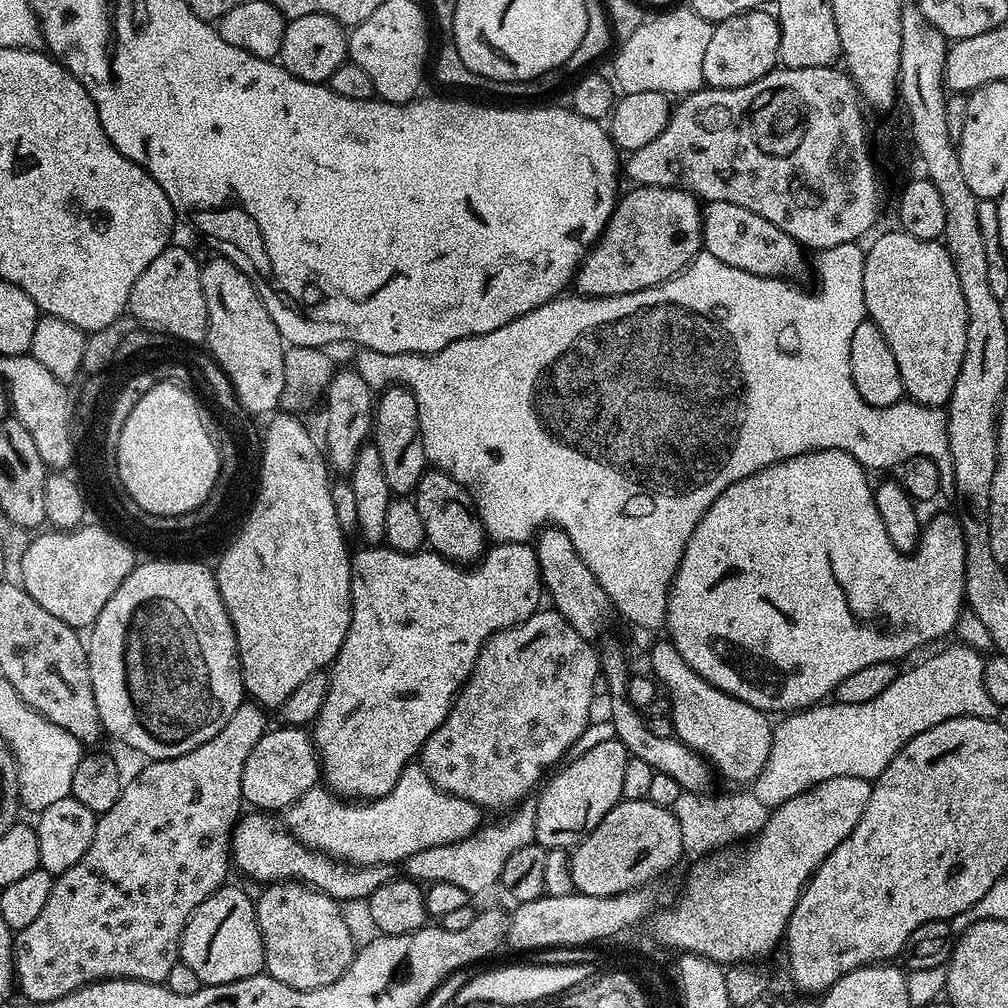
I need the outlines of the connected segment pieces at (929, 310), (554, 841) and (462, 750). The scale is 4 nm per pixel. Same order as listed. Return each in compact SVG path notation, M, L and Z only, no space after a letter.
M903 230L884 232L872 245L867 245L864 254L864 273L862 274L862 290L868 311L867 319L882 330L882 338L886 338L886 346L890 346L890 354L894 354L894 362L898 362L898 374L902 374L902 386L909 401L933 406L947 405L952 397L954 382L958 382L958 374L962 370L962 358L966 354L966 298L962 298L962 286L958 282L958 273L954 270L954 262L950 262L950 254L944 249L940 240L923 240L914 238Z
M615 739L601 742L598 746L594 746L594 750L586 750L586 754L569 759L539 789L535 797L537 806L535 843L544 849L572 850L584 841L598 826L598 822L606 818L608 811L620 803L622 777L626 774L626 762L629 758L624 743Z
M538 610L530 618L526 618L526 622L522 622L514 628L508 628L505 632L493 632L488 637L488 641L482 646L478 658L474 662L474 670L468 675L468 681L464 683L463 688L456 693L452 701L452 708L446 714L442 726L438 726L438 730L434 730L434 734L430 734L430 738L426 738L423 748L418 753L418 763L421 768L426 770L430 782L434 782L434 786L438 786L443 792L449 792L458 798L466 798L470 802L474 802L481 810L487 810L487 808L492 812L498 811L499 808L512 810L521 801L529 799L537 791L541 781L571 753L574 742L578 742L582 730L586 730L590 723L590 702L594 690L594 678L600 675L600 658L597 649L589 640L582 638L582 634L578 634L578 630L574 630L574 626L570 626L570 622L566 622L566 618L562 618L554 610L544 611Z

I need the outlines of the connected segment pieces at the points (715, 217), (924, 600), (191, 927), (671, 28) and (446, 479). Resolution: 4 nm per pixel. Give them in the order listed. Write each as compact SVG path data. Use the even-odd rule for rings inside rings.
M707 201L702 208L704 221L703 251L709 252L718 262L726 262L726 266L746 270L759 276L777 278L796 278L804 272L805 249L786 230L778 230L774 222L766 222L766 218L758 218L754 210L745 210L742 206L734 206L734 202Z
M818 450L817 452L808 452L805 456L795 456L794 458L786 458L777 464L766 466L762 470L758 470L754 474L750 474L746 478L742 478L738 482L734 482L730 486L726 486L726 490L722 490L720 497L710 506L710 510L706 510L706 514L702 514L702 518L698 522L698 526L694 526L694 534L690 534L690 542L686 542L686 550L680 559L678 570L672 579L672 585L668 591L668 609L664 615L664 624L668 628L667 639L676 647L678 654L682 654L682 658L686 661L701 680L706 681L717 693L733 696L742 702L748 703L762 713L773 714L772 712L780 712L779 714L791 714L797 710L803 710L813 707L825 698L831 697L836 687L844 678L848 678L850 674L855 674L864 666L871 666L875 663L900 662L903 656L911 654L915 648L920 648L923 644L928 644L931 640L940 640L944 635L951 633L961 620L962 609L965 607L964 599L964 531L960 529L960 521L955 515L943 516L942 514L933 515L935 524L923 525L920 533L920 542L914 552L903 553L898 551L890 542L890 538L886 534L886 526L882 526L882 518L878 514L878 506L874 502L874 488L870 483L868 485L869 473L862 465L850 454L846 454L842 450Z
M243 887L220 888L186 922L180 943L180 960L198 974L201 985L247 982L251 976L261 975L264 967L264 943L256 921L253 897Z
M688 6L672 8L657 16L649 15L630 38L622 41L616 52L611 75L619 91L663 92L672 98L699 92L705 87L702 58L706 58L706 45L712 37L713 27L712 22L699 17Z
M429 467L418 482L414 499L418 514L422 514L424 539L431 551L465 566L483 557L486 551L484 524L476 512L476 503L472 501L471 494L453 476L440 468Z

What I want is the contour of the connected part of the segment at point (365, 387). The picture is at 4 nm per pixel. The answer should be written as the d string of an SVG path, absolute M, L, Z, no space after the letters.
M348 370L348 372L337 371L333 375L332 379L328 381L328 387L323 393L322 401L324 400L324 440L322 436L322 444L326 449L326 459L333 469L336 468L340 471L340 474L351 473L352 467L354 466L354 458L358 458L358 450L362 447L363 444L369 443L370 437L374 432L374 389L368 385L367 382L362 378L362 374L358 374L354 370Z

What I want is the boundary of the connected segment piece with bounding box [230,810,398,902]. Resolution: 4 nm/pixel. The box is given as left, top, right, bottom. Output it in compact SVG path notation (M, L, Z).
M252 810L248 813L241 815L240 819L236 821L236 827L232 833L232 846L230 849L230 860L231 863L234 865L235 871L236 868L240 872L245 872L246 875L252 876L248 877L251 878L253 881L256 882L299 882L301 884L309 884L311 888L317 888L322 894L326 894L330 898L334 898L335 900L341 902L347 902L347 900L360 900L363 901L365 898L372 895L374 890L378 890L378 886L382 886L386 881L395 879L397 877L398 871L397 867L393 864L361 864L359 866L353 866L350 864L344 863L342 860L336 860L332 856L327 856L324 852L317 852L314 848L308 848L304 843L300 841L297 836L292 835L291 832L288 831L287 827L281 826L278 823L276 825L276 820L274 817L275 815L272 814L265 814L263 811L260 810Z

